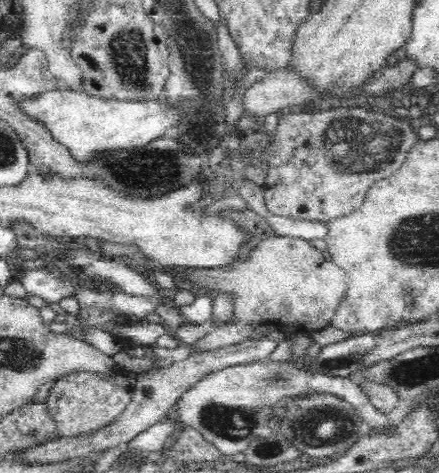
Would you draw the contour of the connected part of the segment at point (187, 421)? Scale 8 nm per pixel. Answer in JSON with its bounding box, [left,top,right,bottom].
[174,360,396,456]

